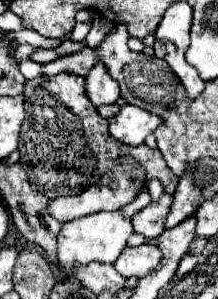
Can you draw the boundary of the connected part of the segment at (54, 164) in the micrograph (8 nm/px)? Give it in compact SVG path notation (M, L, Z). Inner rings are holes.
M62 72L50 80L42 76L28 80L24 86L26 118L20 132L18 150L20 164L22 168L26 168L32 188L38 188L38 192L50 198L78 194L96 184L102 174L110 170L110 164L116 164L118 156L130 154L140 162L148 180L158 178L164 184L166 192L172 194L178 184L178 178L170 172L168 164L162 160L162 154L158 150L148 148L146 144L134 148L114 140L108 132L108 120L104 120L96 112L94 104L90 104L82 84L84 78Z

